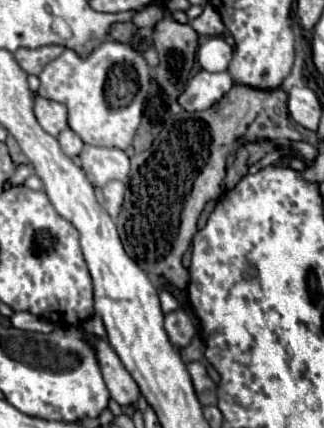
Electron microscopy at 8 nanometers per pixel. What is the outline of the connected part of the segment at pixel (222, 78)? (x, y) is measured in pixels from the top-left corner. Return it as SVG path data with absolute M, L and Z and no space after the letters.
M201 69L187 83L187 89L185 89L183 97L179 97L179 105L183 105L185 111L209 109L231 87L233 87L233 81L231 81L231 75L227 71L209 73L209 71L203 71Z

